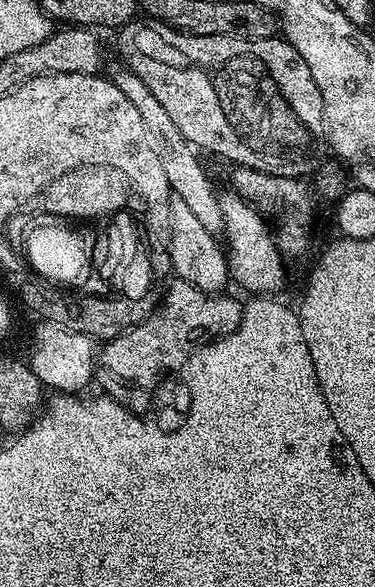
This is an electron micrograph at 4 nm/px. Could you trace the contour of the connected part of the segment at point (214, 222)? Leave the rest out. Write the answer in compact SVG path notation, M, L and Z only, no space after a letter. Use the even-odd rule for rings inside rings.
M120 67L111 73L111 79L127 99L131 99L131 104L139 110L139 116L147 126L147 135L151 135L151 147L155 147L155 155L159 155L159 164L163 166L163 171L167 175L167 183L172 196L183 199L187 207L191 207L192 213L202 222L203 227L214 235L220 234L225 228L223 211L221 210L221 200L218 193L213 191L213 185L209 182L209 177L205 174L205 169L201 166L198 150L187 139L183 139L183 131L175 127L175 122L167 116L167 110L151 95L151 91L128 67Z

